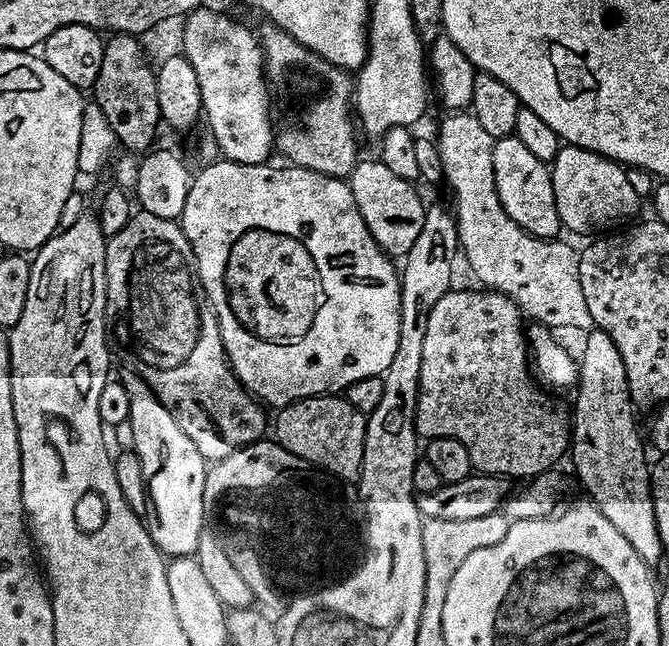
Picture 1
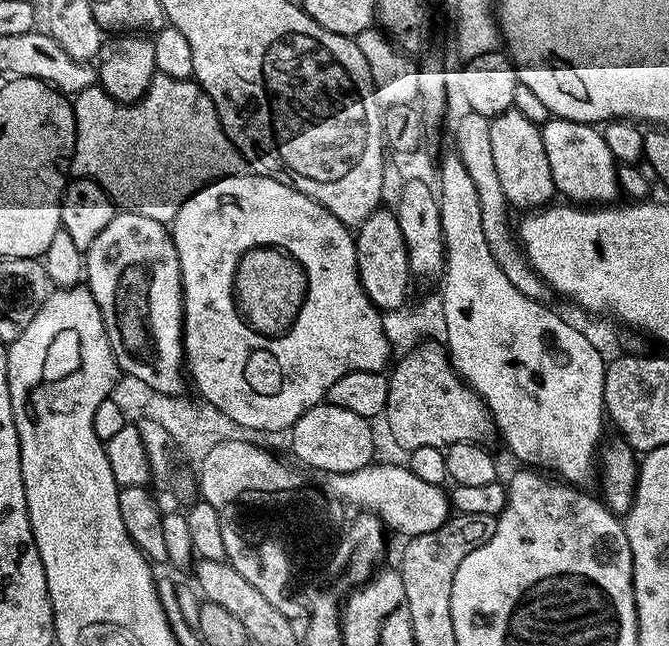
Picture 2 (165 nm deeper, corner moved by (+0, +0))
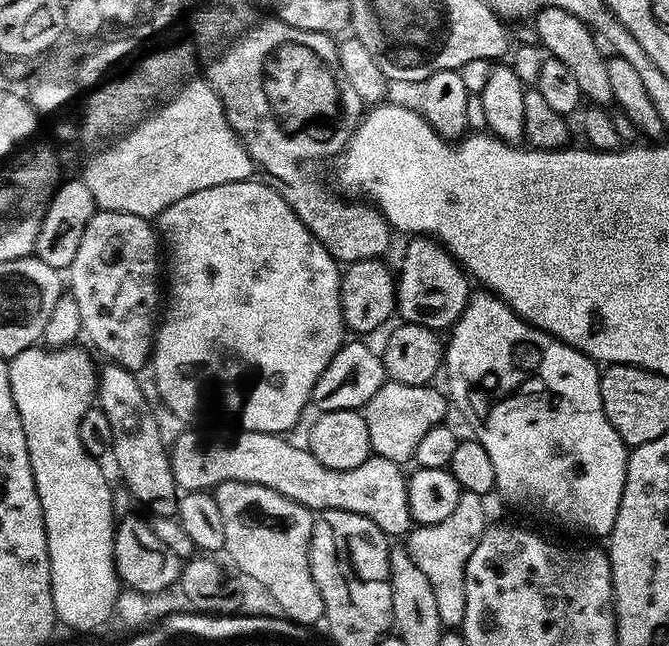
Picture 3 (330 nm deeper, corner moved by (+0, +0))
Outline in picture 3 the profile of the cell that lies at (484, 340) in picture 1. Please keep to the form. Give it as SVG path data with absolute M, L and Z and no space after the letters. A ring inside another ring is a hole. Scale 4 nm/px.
M388 380L366 402L362 409L366 418L366 431L370 434L372 455L404 466L415 457L418 442L426 434L436 434L449 426L454 413L454 405L448 389L443 383L431 382L424 385L403 385L402 382Z

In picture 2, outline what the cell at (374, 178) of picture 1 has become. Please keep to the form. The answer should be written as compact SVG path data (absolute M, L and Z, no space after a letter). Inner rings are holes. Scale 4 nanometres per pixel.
M388 210L371 212L360 225L355 242L358 274L373 306L384 314L405 306L412 271L408 265L408 247L402 236L402 226L395 215Z

